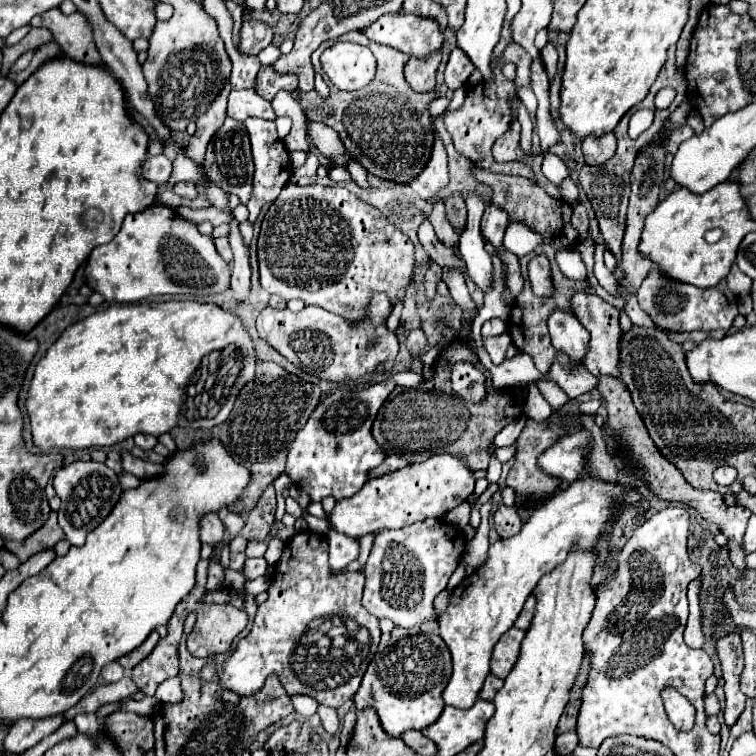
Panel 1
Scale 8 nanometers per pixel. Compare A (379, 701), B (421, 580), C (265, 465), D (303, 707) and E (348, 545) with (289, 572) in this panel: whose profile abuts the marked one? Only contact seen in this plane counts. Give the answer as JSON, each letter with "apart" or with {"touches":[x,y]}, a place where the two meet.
{"A":{"touches":[364,674]},"B":{"touches":[361,598]},"C":"apart","D":{"touches":[305,695]},"E":{"touches":[327,554]}}

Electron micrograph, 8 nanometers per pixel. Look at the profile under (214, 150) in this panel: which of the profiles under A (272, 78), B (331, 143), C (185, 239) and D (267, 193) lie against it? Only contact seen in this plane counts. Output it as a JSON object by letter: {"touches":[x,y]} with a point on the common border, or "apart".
{"A":"apart","B":"apart","C":"apart","D":{"touches":[252,160]}}

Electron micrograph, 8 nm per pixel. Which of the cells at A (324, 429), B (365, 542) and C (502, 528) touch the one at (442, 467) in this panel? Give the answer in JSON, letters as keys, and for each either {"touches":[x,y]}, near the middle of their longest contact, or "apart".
{"A":{"touches":[355,492]},"B":{"touches":[365,534]},"C":"apart"}

